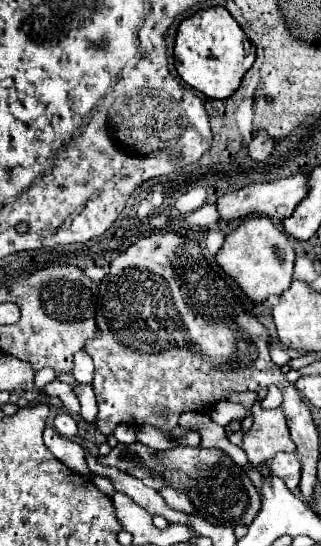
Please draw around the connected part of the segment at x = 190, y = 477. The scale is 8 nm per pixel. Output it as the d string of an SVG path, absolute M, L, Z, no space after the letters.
M118 443L106 457L98 457L97 460L102 465L110 465L138 477L146 487L152 489L160 489L164 485L180 485L180 489L184 487L196 505L196 515L212 521L214 525L250 525L260 511L260 495L252 481L230 457L220 457L218 449L174 447L166 451L152 451L140 443Z

